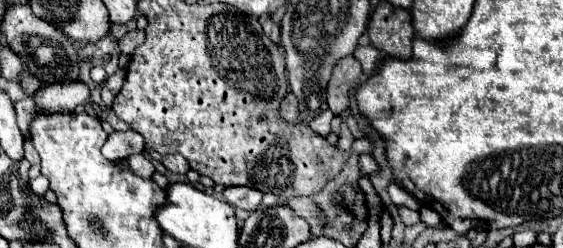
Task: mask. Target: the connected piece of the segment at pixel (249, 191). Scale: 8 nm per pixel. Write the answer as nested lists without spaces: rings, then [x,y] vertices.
[[[228,186],[224,190],[224,198],[228,204],[232,204],[234,208],[242,208],[242,210],[256,210],[260,206],[262,200],[262,192],[258,192],[256,188],[248,188],[248,186]]]

